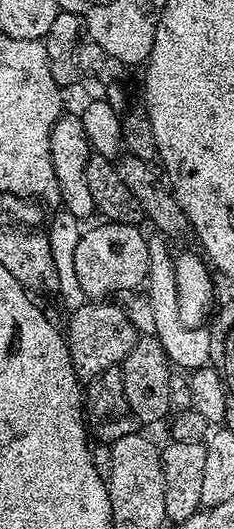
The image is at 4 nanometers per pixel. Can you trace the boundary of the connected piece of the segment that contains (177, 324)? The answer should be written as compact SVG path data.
M152 234L147 237L147 242L149 270L144 284L146 289L148 288L153 333L168 354L168 359L177 369L180 367L186 370L185 372L193 372L211 363L209 329L204 326L186 325L180 318L179 293L176 292L175 257L173 253L170 254L167 239L163 235Z

